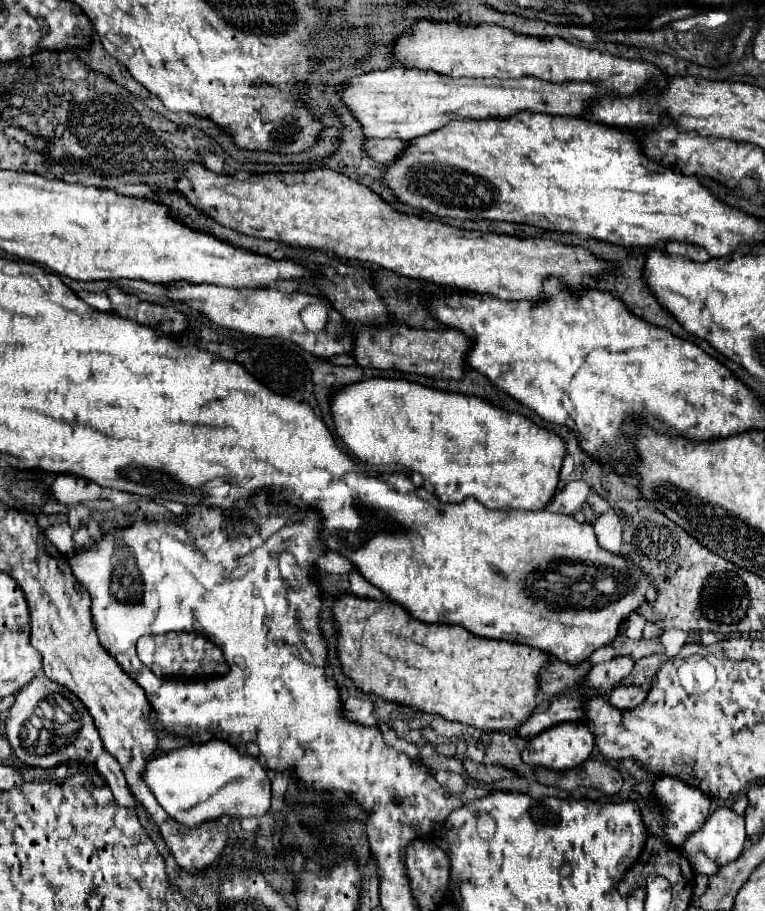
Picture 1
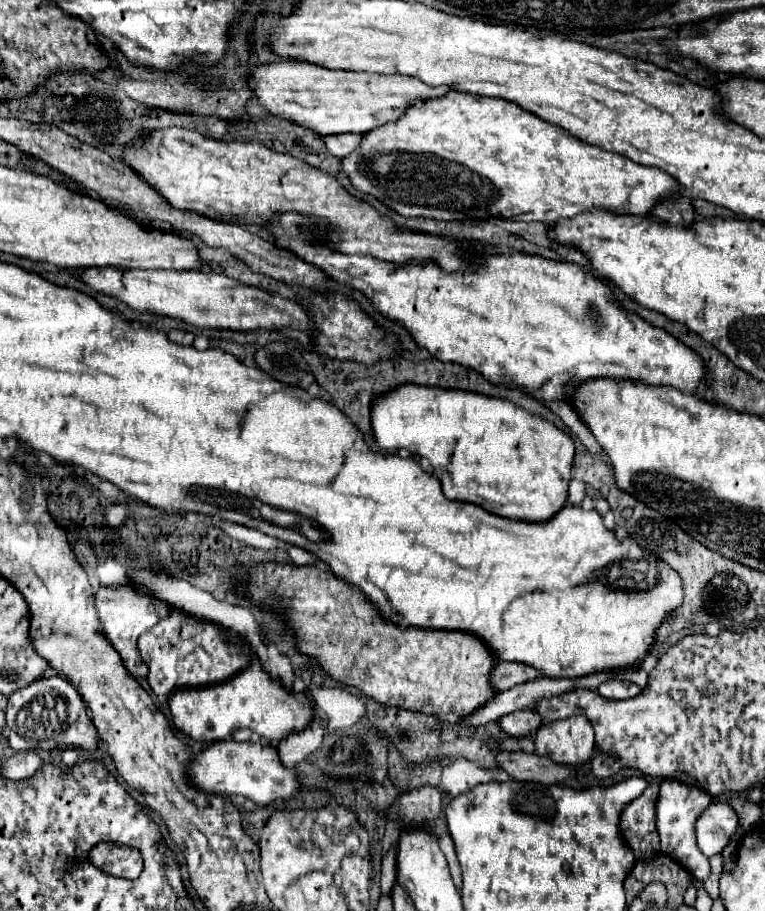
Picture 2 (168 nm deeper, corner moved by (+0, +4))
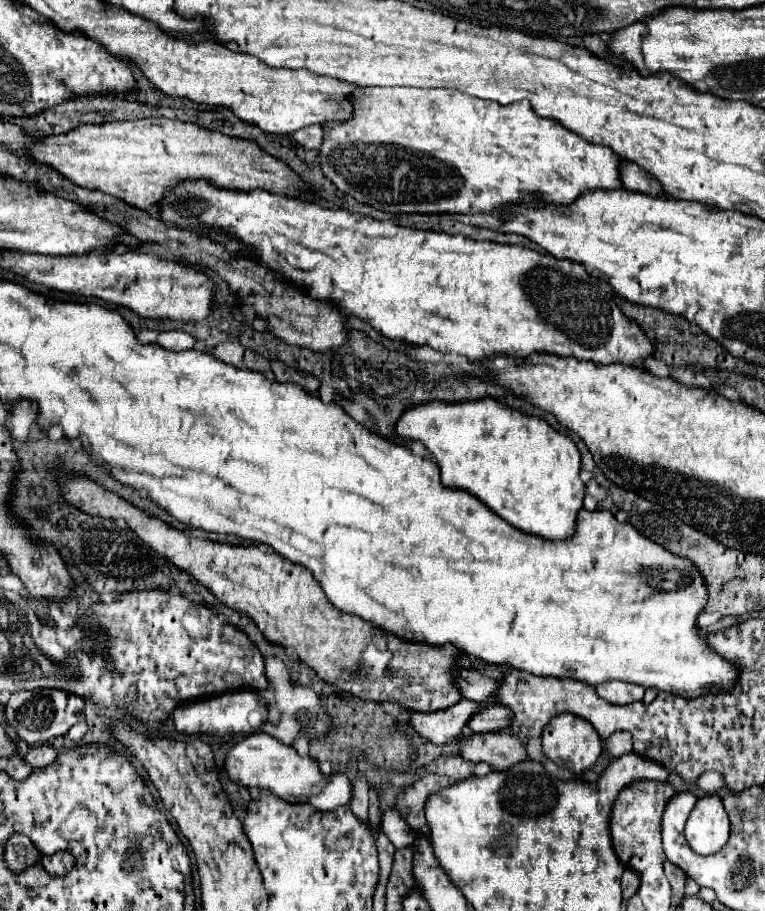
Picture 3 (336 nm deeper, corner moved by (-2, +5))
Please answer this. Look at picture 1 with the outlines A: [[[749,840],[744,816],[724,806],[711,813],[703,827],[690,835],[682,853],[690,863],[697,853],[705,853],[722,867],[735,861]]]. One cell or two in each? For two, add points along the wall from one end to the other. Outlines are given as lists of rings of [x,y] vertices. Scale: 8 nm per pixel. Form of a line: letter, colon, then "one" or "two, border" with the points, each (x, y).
A: one

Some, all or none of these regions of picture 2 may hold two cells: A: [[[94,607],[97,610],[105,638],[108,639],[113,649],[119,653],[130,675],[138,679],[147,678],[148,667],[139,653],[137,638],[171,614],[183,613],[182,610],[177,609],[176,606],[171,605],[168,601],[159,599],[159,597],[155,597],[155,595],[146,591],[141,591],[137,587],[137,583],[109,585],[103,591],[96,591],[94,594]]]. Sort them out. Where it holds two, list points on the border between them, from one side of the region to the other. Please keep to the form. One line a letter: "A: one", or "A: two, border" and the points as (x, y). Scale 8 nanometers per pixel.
A: one

